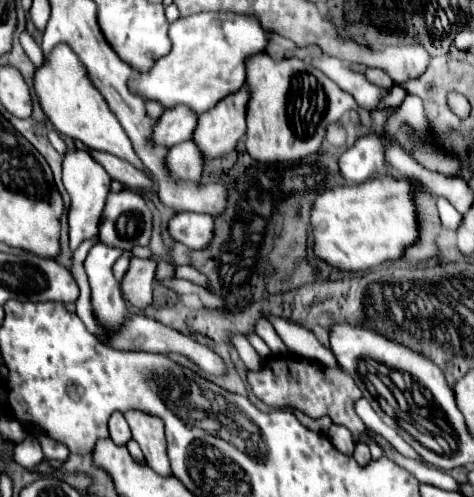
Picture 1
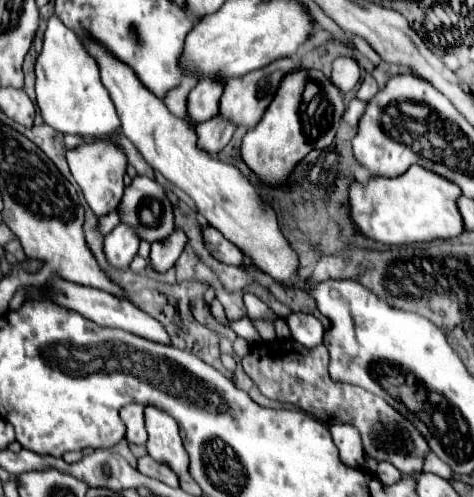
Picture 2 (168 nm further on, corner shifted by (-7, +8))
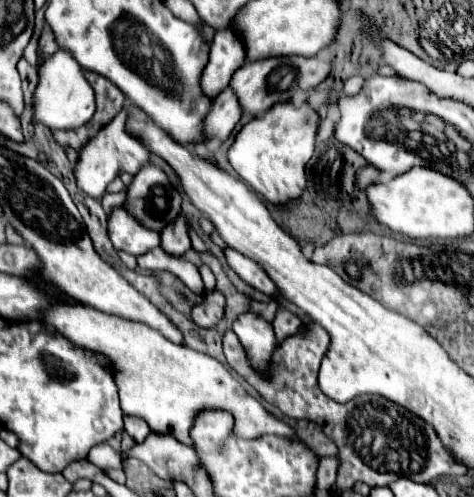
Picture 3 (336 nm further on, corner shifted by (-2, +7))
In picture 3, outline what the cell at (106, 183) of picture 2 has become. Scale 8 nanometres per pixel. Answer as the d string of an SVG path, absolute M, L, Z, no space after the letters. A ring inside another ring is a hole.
M122 109L118 113L118 117L114 117L114 121L110 121L110 125L102 127L100 133L96 137L92 137L80 151L78 161L74 163L74 177L76 177L76 185L92 199L102 199L106 193L108 183L112 183L120 173L138 173L140 167L144 167L148 163L150 151L146 147L140 145L138 139L134 139L128 131L126 131L126 111Z

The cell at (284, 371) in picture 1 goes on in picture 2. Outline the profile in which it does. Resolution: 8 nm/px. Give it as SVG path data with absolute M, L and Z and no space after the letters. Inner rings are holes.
M277 338L273 342L257 342L251 344L251 350L245 358L241 358L243 370L257 384L263 396L291 404L327 426L333 424L351 424L361 432L361 444L365 456L377 462L391 462L401 474L421 474L423 462L427 458L429 444L417 432L417 428L401 416L393 406L389 406L383 398L349 384L337 384L329 378L327 364L329 352L323 344L315 348L305 348L293 338Z

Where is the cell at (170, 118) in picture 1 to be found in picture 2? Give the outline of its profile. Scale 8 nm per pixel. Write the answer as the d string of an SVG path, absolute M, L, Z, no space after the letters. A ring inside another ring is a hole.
M201 80L187 98L187 110L193 124L209 120L219 112L219 98L223 94L223 80Z

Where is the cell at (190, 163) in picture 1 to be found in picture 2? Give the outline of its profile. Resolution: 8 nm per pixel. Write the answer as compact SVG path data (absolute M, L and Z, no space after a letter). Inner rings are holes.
M215 114L211 120L205 120L195 128L199 136L199 148L203 148L211 156L217 156L229 144L235 128L237 128L235 124Z

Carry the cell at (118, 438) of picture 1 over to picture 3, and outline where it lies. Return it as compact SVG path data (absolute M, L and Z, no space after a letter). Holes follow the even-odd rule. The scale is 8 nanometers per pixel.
M124 415L124 429L128 431L128 435L136 441L136 443L142 443L148 433L150 433L150 427L144 419L140 417L134 417L134 415Z

